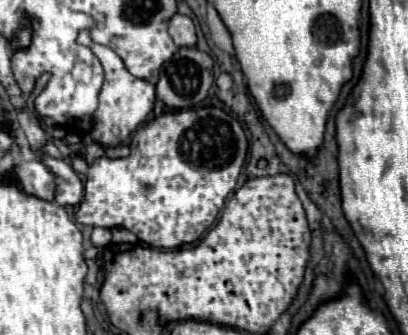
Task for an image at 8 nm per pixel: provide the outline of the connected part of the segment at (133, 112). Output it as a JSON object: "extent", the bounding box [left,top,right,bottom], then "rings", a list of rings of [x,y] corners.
{"extent":[88,57,156,147],"rings":[[[118,57],[104,61],[104,73],[106,79],[98,95],[98,111],[94,111],[94,119],[92,119],[92,127],[88,129],[88,135],[94,143],[102,143],[104,147],[116,147],[124,143],[146,121],[148,113],[152,111],[156,95],[154,95],[154,85],[130,75]]]}

